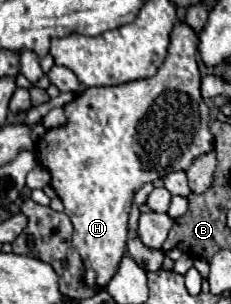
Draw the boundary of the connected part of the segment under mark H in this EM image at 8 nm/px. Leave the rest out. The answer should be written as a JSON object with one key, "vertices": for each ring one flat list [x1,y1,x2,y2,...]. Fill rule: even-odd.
{"vertices":[[177,23,171,33,171,43,165,63,153,77,129,81,115,87,89,87,63,107,67,123,47,129,35,143,35,157,51,175,51,187,65,205,65,215,73,223,73,247,85,263,85,283,105,287,117,261,125,255,127,221,133,205,133,195,145,183,153,183,171,171,187,171,191,163,213,149,209,131,209,107,201,91,201,73,197,63,197,33,185,23]]}

